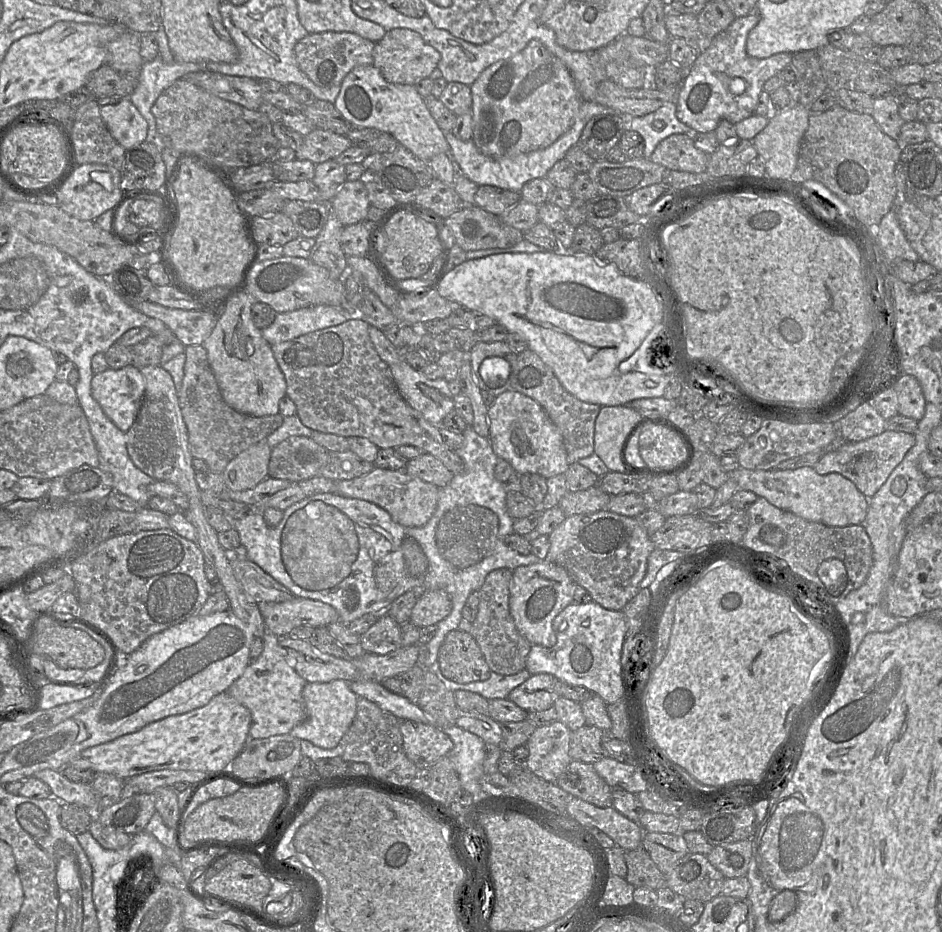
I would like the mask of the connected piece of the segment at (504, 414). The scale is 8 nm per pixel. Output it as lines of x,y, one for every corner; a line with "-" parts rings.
511,389
495,397
488,408
489,441
499,459
506,460
519,474
539,474
550,478
568,469
567,452
559,428
542,406
532,398

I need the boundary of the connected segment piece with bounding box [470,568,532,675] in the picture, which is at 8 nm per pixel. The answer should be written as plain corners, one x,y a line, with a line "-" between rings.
498,568
489,572
479,589
479,605
470,634
476,640
490,670
513,675
526,667
532,644
517,630
509,609
510,584
513,570

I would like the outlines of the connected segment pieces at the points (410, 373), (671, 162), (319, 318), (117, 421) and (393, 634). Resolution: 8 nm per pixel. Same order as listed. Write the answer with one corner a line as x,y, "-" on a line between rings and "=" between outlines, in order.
404,359
389,365
396,387
405,402
422,414
429,423
440,426
445,416
454,410
454,397
444,378
428,379
420,371
412,368
=
676,133
656,146
650,160
667,169
701,173
706,171
709,156
695,146
692,137
=
309,306
291,312
276,313
273,323
262,329
261,334
270,345
274,345
340,325
346,320
340,310
332,306
=
134,365
117,370
108,368
94,374
91,381
93,398
105,415
124,433
137,417
145,388
145,379
=
386,612
378,621
360,636
360,643
366,653
386,655
401,646
401,626

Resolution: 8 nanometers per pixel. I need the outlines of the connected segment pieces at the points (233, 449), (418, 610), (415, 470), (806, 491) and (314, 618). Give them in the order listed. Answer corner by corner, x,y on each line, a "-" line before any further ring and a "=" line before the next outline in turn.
202,345
186,346
184,378
179,391
179,406
188,431
189,451
202,459
209,469
222,474
228,463
252,445
266,440
283,422
283,416
251,416
237,412
223,399
=
427,590
419,597
412,609
410,622
420,629
436,625
449,615
452,602
444,590
=
422,453
408,460
404,469
408,474
438,488
448,484
454,477
454,474
438,458
429,453
=
739,467
726,473
728,479
735,480
739,489
752,491
775,507
807,521
832,527
860,525
868,513
870,499
852,481
838,473
820,475
812,467
789,470
749,470
=
294,597
281,603
257,604
265,626
276,636
285,637
299,626
326,627
340,621
338,612
319,600

